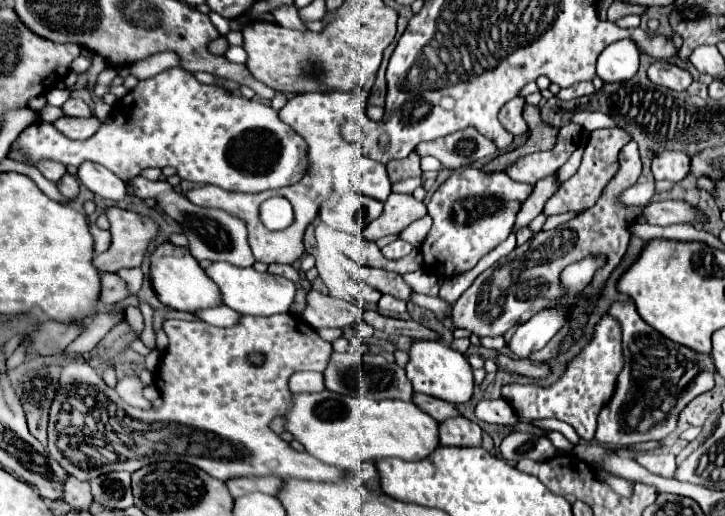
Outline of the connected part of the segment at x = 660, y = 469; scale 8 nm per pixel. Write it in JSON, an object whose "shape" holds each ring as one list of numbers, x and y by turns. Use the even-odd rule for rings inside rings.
{"shape":[[640,454,636,458,636,462,642,464,652,474,660,474,664,478,674,478,676,458,672,454]]}

